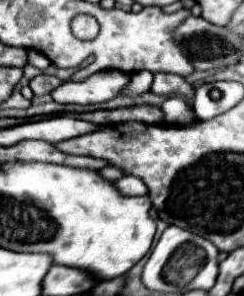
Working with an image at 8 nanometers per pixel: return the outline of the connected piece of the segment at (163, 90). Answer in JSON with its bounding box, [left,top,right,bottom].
[150,72,194,110]

